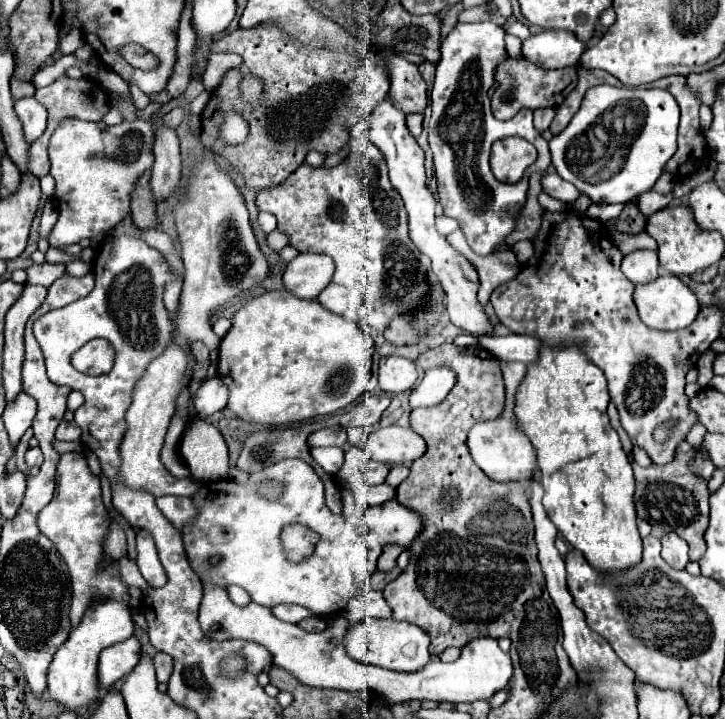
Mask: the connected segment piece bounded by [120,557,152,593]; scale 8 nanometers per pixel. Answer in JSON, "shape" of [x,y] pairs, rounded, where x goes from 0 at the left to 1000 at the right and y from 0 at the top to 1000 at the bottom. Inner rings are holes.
{"shape":[[[168,775],[168,780],[166,780],[166,797],[168,797],[168,805],[171,805],[177,814],[193,816],[199,825],[201,825],[204,819],[210,819],[210,816],[199,808],[199,803],[193,800],[193,794],[190,794],[188,783],[185,783],[185,780],[179,780],[177,775]]]}

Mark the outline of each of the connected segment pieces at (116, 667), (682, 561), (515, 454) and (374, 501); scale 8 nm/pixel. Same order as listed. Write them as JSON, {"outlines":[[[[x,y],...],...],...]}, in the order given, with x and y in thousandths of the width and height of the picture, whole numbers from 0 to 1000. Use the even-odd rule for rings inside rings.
{"outlines":[[[[188,886],[143,903],[138,911],[138,955],[149,958],[163,944],[177,939],[193,919],[193,894]]],[[[916,741],[910,752],[913,777],[930,791],[943,791],[952,777],[949,777],[949,758],[943,758],[941,747],[934,741]]],[[[717,503],[698,506],[692,510],[692,516],[698,538],[695,572],[687,583],[657,588],[646,602],[643,619],[648,624],[654,644],[681,669],[731,669],[739,661],[739,627],[734,624],[728,608],[712,594],[712,577],[709,577],[709,552],[714,535],[726,520],[726,508]]],[[[532,672],[519,675],[519,677],[510,677],[510,688],[508,688],[505,702],[508,702],[508,705],[510,705],[510,702],[527,702],[527,700],[543,694],[543,688],[546,688],[546,680],[543,680],[543,677],[535,677]]]]}

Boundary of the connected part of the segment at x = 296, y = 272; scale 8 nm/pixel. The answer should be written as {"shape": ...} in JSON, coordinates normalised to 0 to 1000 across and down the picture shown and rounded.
{"shape":[[[414,352],[392,377],[392,399],[414,416],[436,416],[458,391],[461,363],[452,355]]]}

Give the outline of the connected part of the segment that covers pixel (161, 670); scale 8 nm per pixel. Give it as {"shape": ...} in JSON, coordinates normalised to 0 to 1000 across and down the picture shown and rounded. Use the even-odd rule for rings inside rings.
{"shape":[[[215,908],[212,925],[215,925],[215,942],[218,942],[218,947],[221,950],[232,950],[232,944],[237,939],[237,930],[240,930],[237,914],[232,908]]]}

